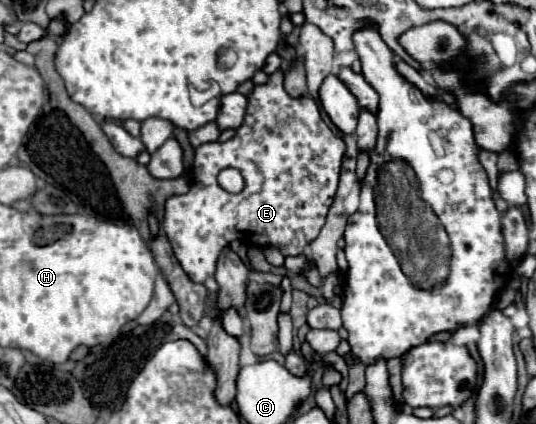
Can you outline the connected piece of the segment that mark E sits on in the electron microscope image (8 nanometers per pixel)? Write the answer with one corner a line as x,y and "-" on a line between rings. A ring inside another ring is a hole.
276,71
268,77
268,83
256,85
248,93
246,117
244,117
242,127
236,131
236,135
232,139
228,139
226,143
214,141
214,143
204,143
204,145
196,147
192,177
188,181
190,191
186,195
172,195
166,199
162,231
166,233
166,237
172,245
174,257
182,265
184,273
196,283
204,283
208,277
214,277
216,259
218,259
220,251
236,237
244,239
244,237
252,235
252,241
256,245
262,245
262,247
272,245
272,247
280,249
284,257
300,255
306,249
306,245
316,239
318,231
322,229
322,223
326,221
326,213
336,195
338,173
340,173
346,145
322,121
316,101
308,99
308,95
302,95
300,99
292,99
284,91
282,81
284,81
284,73
-
226,167
238,169
244,177
244,189
236,195
224,191
216,183
218,169
226,169

